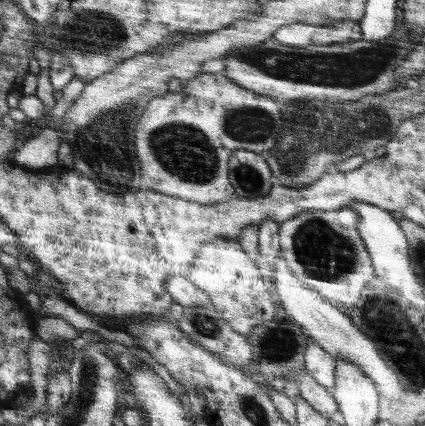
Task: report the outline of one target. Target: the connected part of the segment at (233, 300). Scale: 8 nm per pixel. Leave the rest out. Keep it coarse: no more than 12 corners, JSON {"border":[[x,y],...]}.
{"border":[[238,240],[202,244],[186,278],[245,337],[278,306]]}

